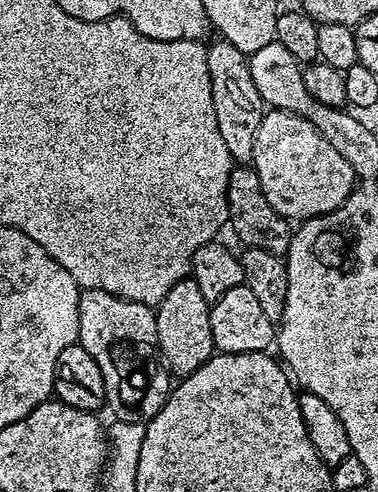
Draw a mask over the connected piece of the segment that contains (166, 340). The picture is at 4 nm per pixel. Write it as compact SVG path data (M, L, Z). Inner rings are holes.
M193 278L176 282L168 294L156 306L156 330L158 331L158 351L169 371L181 378L192 374L204 362L216 355L212 338L212 322L210 321L211 304L200 294L200 286L196 286Z

